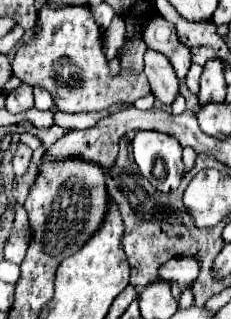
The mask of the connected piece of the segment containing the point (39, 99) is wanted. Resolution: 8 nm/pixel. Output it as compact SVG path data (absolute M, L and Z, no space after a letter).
M34 88L34 108L36 110L52 110L54 108L52 96L40 88Z

